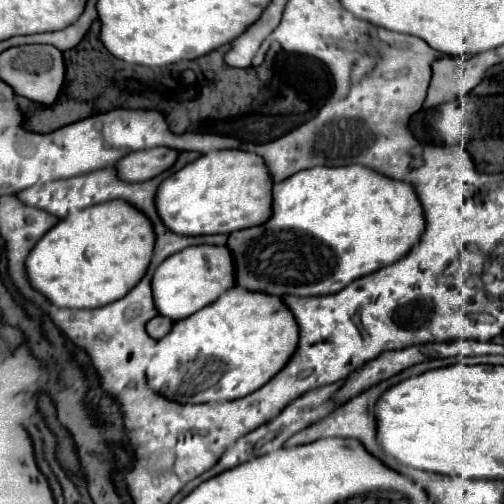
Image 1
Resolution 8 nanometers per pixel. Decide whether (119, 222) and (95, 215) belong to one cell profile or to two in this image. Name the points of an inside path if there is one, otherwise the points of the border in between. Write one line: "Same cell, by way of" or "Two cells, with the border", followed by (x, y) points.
Same cell, by way of (105, 224)

